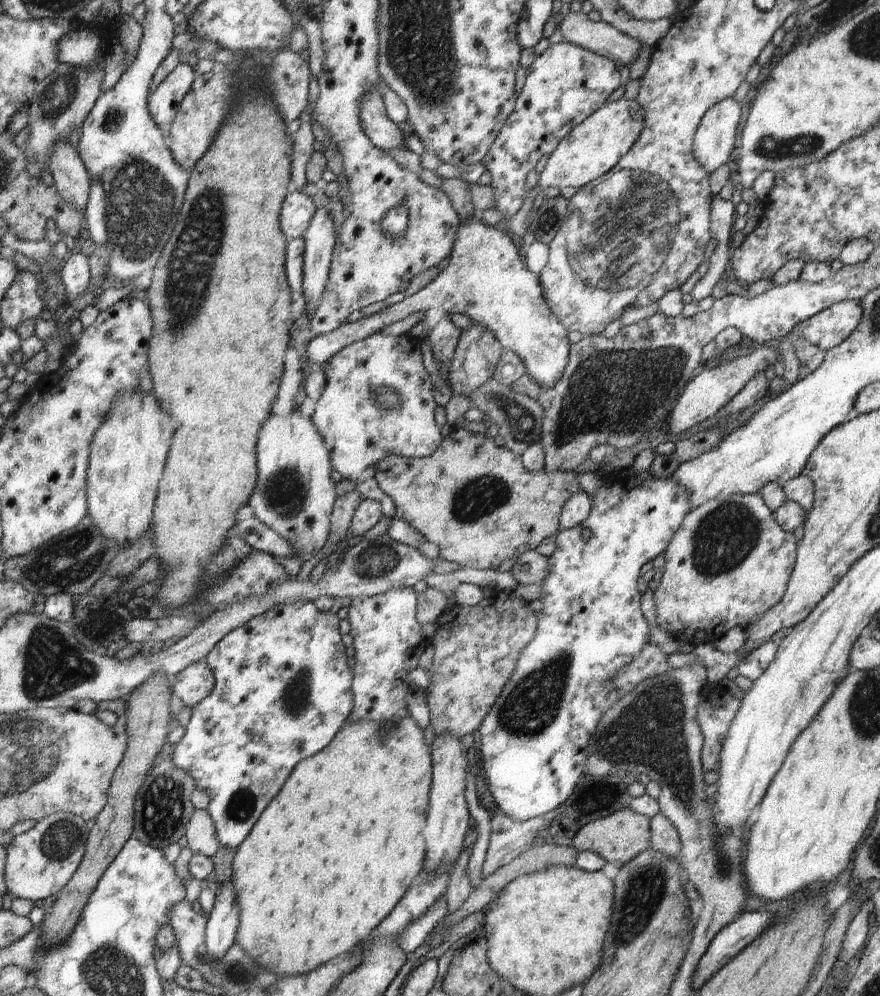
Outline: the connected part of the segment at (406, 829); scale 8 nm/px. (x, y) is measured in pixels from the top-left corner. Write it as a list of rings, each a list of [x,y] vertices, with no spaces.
[[[410,714],[394,722],[346,722],[326,748],[311,757],[302,759],[292,769],[280,792],[264,809],[246,840],[237,848],[238,851],[233,858],[233,875],[230,881],[235,886],[239,906],[239,925],[235,941],[242,950],[261,967],[272,971],[275,975],[292,976],[313,971],[340,954],[351,952],[354,947],[367,940],[371,932],[392,912],[404,893],[424,872],[426,845],[423,830],[426,826],[431,782],[431,747],[424,739],[424,730]]]

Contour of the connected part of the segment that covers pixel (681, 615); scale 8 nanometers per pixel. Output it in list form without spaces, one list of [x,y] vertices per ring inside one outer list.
[[[759,493],[750,495],[730,495],[723,499],[709,500],[698,508],[691,509],[687,512],[686,516],[684,516],[679,528],[673,534],[663,553],[665,562],[662,568],[663,573],[661,581],[658,588],[653,592],[656,626],[672,634],[678,642],[686,642],[696,646],[700,643],[714,643],[734,627],[741,627],[747,630],[756,621],[759,621],[765,612],[768,612],[770,608],[778,604],[783,597],[787,589],[790,575],[792,574],[792,569],[797,560],[797,546],[798,542],[794,533],[787,533],[780,528],[774,518],[774,512],[768,508]]]

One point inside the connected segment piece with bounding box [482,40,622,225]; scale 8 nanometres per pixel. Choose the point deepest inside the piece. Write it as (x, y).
(567, 83)

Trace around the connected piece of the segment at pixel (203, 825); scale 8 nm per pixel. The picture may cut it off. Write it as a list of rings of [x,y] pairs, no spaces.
[[[195,809],[188,821],[185,836],[188,840],[187,847],[193,853],[200,853],[211,859],[221,845],[207,810]]]

